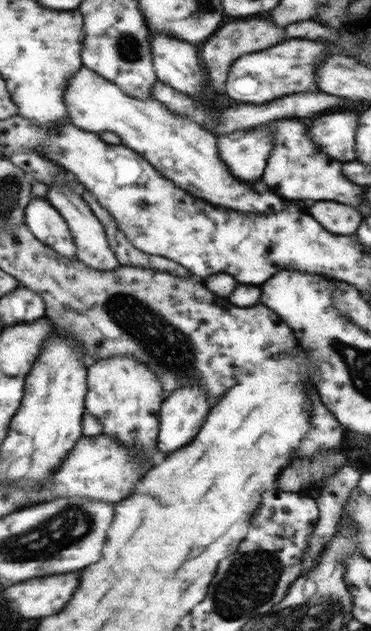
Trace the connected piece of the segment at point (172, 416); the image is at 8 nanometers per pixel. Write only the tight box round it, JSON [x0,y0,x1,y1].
[155,387,216,457]

